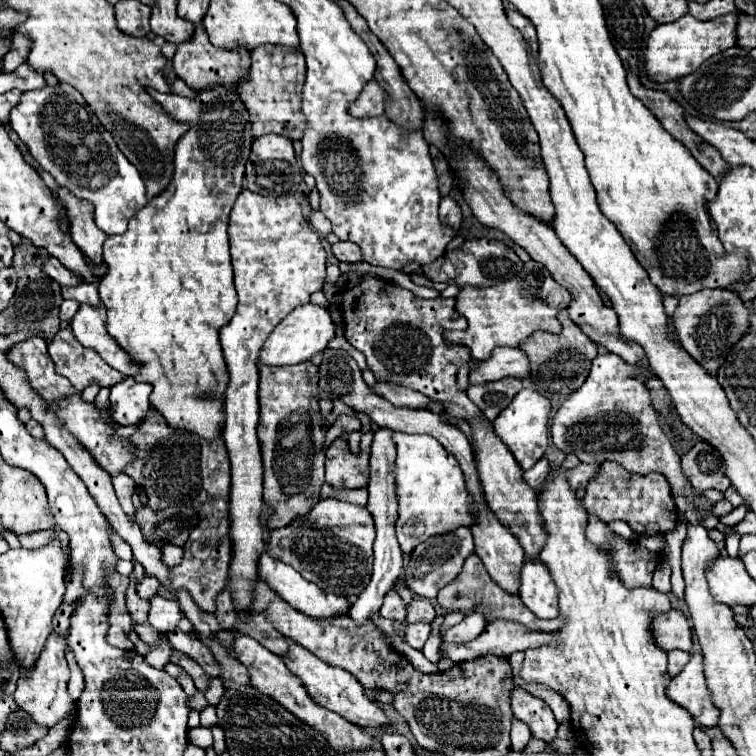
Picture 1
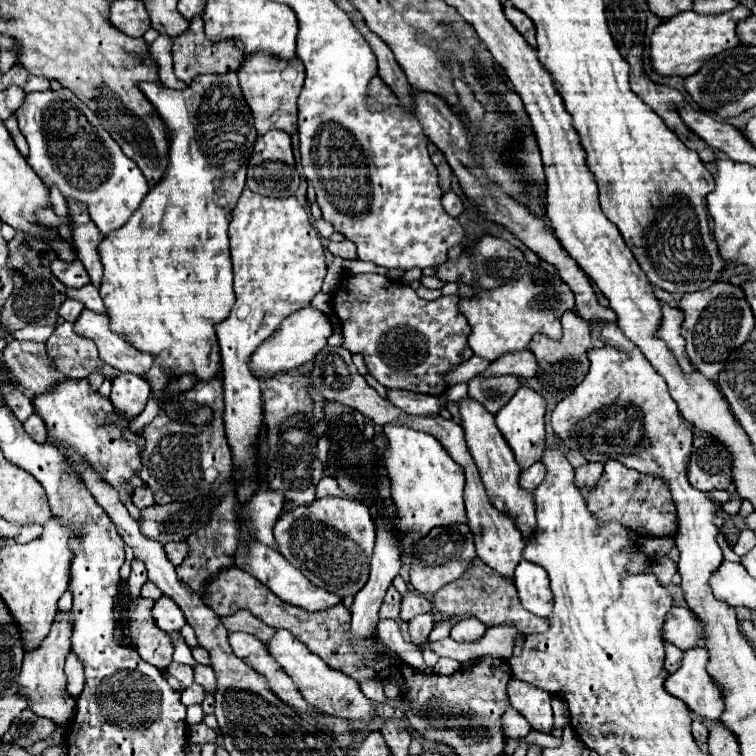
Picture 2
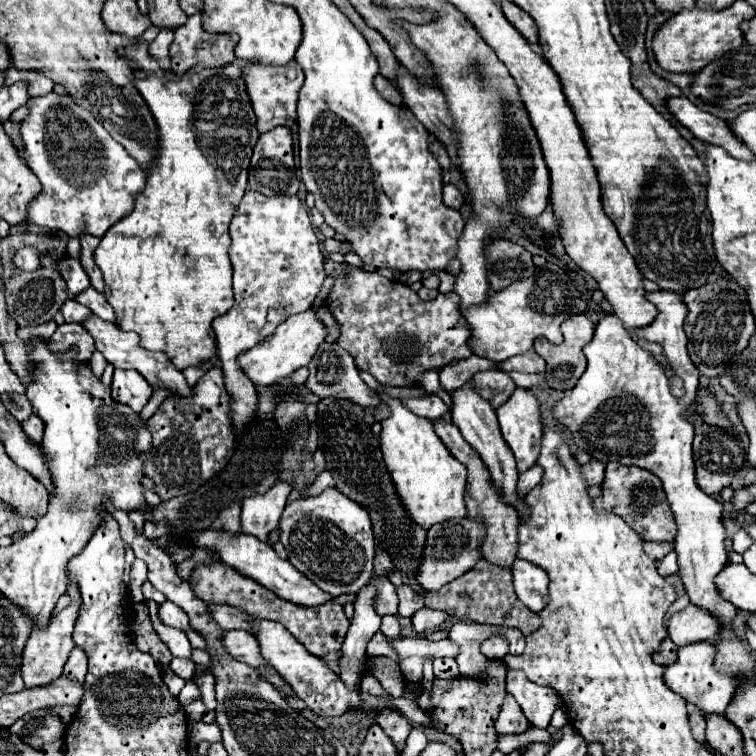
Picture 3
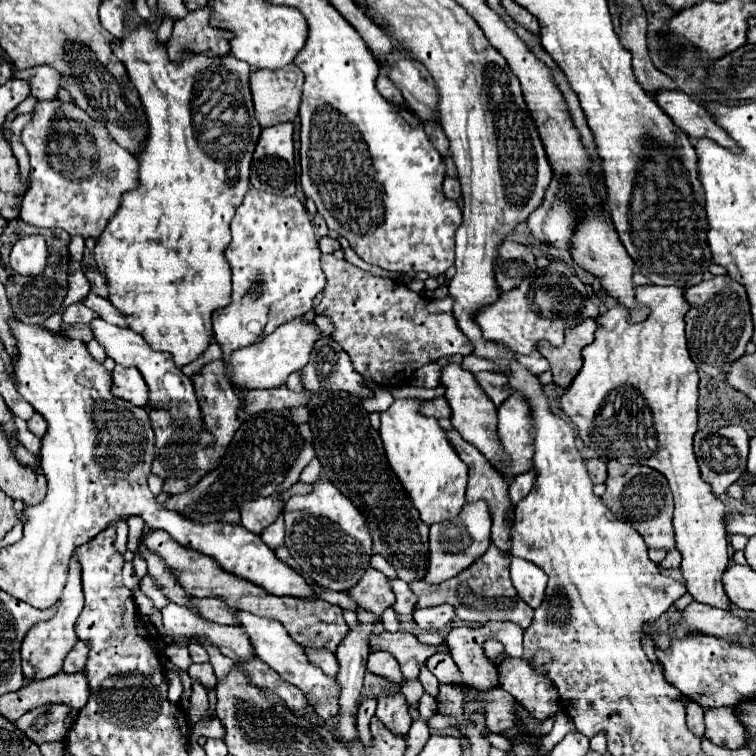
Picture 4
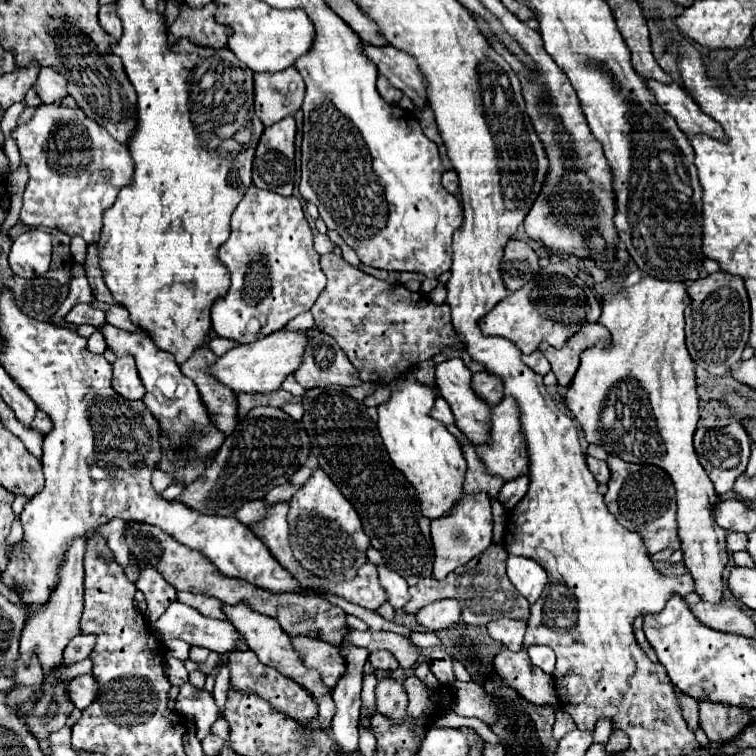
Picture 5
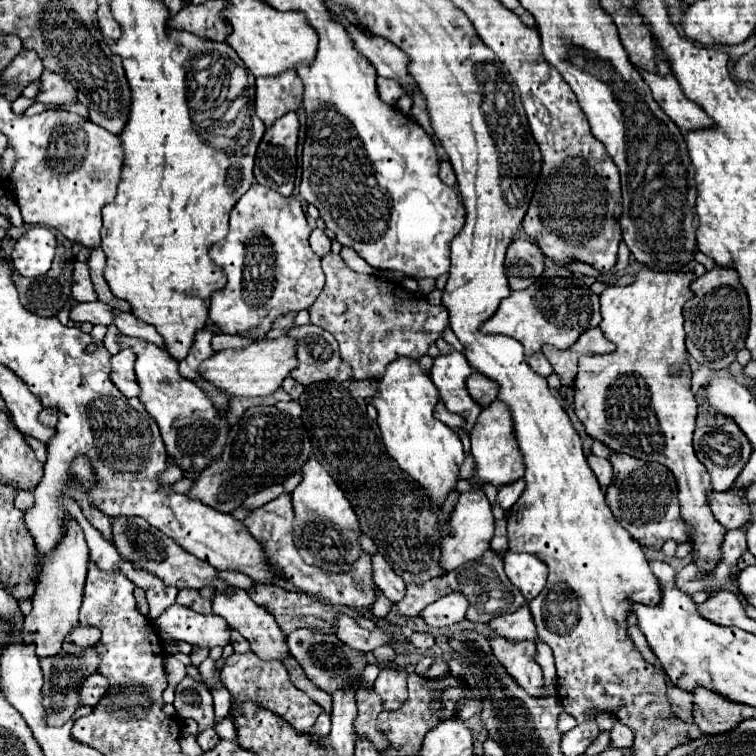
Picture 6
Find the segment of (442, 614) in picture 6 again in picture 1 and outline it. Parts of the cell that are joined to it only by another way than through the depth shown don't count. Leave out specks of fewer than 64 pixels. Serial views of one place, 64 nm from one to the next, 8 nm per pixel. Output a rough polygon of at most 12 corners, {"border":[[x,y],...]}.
{"border":[[430,622],[406,628],[406,642],[422,650],[430,636]]}

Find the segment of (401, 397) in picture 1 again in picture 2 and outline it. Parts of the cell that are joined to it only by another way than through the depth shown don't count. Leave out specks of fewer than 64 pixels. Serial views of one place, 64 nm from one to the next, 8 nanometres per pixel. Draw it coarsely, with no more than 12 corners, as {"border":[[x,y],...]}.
{"border":[[388,390],[388,398],[412,416],[440,414],[438,396]]}

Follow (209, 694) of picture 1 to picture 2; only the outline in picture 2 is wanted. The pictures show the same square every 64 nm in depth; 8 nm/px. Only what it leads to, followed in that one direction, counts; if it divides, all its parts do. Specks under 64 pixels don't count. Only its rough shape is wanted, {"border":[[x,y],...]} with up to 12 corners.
{"border":[[194,666],[194,682],[216,693],[216,677],[210,666]]}

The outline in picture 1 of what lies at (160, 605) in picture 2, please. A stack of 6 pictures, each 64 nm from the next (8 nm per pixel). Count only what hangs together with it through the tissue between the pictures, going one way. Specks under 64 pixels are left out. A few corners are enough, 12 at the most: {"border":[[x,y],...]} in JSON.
{"border":[[150,600],[148,622],[162,634],[176,630],[182,612],[176,600]]}

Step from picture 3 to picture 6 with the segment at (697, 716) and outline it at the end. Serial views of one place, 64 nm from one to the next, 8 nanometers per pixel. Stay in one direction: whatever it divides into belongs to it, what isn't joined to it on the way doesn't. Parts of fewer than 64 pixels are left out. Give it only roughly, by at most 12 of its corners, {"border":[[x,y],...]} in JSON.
{"border":[[668,684],[672,712],[692,724],[692,694]]}

